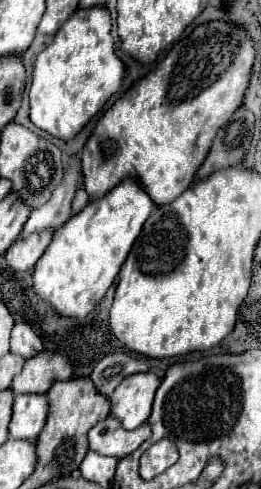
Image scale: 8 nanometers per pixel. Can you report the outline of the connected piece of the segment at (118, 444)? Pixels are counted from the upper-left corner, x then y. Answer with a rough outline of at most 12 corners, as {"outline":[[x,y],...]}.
{"outline":[[114,416],[88,432],[90,450],[116,458],[132,454],[148,436],[148,422],[122,428]]}

